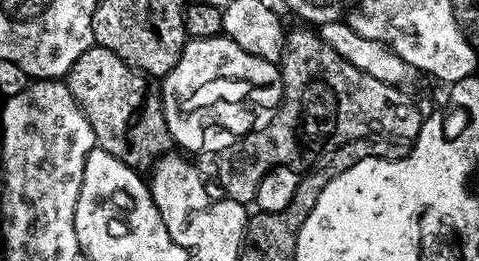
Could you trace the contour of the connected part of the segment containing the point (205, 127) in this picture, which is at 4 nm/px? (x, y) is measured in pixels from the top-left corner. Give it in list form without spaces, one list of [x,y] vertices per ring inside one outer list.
[[[223,34],[197,40],[189,39],[176,65],[162,77],[161,84],[164,85],[159,85],[158,91],[172,143],[177,149],[185,148],[188,152],[196,152],[195,154],[205,151],[204,143],[208,140],[208,131],[211,128],[225,128],[228,132],[236,132],[232,134],[243,134],[257,123],[256,112],[267,113],[276,109],[284,93],[279,67],[273,61],[263,60],[242,50],[238,42]]]

